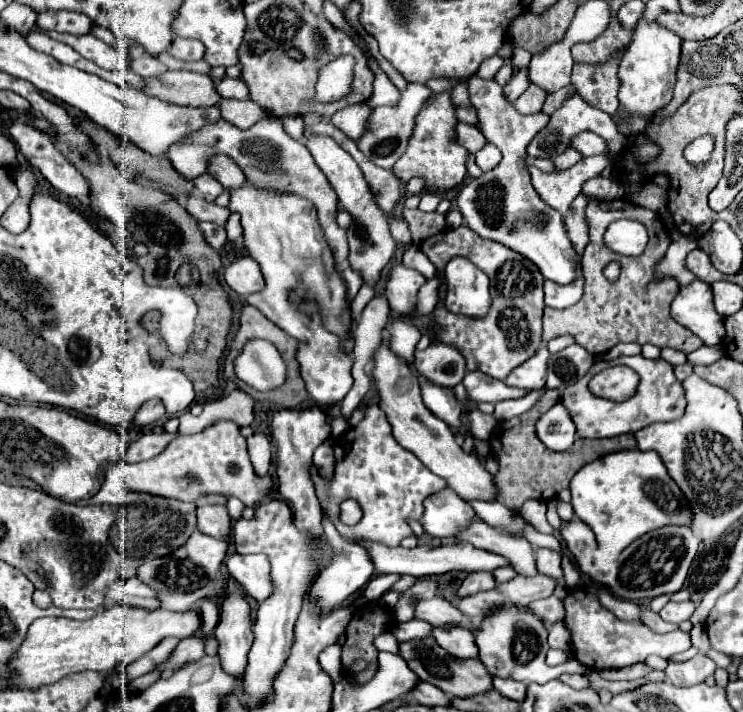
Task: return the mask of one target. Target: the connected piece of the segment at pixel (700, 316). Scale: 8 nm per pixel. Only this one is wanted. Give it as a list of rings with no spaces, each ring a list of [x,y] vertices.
[[[700,279],[692,285],[680,285],[672,301],[672,317],[696,333],[704,345],[718,345],[724,339],[724,319],[716,313],[712,287]]]

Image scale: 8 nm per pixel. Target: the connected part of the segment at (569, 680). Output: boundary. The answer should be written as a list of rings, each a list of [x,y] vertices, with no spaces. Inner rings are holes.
[[[564,673],[564,675],[560,675],[560,681],[564,681],[566,685],[570,685],[574,689],[592,689],[590,681],[584,675],[568,675],[568,673]]]

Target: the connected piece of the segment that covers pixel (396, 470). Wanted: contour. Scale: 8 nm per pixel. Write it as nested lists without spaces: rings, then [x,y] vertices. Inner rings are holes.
[[[366,403],[362,421],[334,441],[334,459],[336,465],[330,479],[324,479],[316,465],[310,467],[310,477],[324,515],[328,515],[338,533],[352,543],[376,541],[386,547],[398,547],[404,537],[412,535],[406,519],[420,519],[422,501],[428,495],[448,487],[444,479],[436,477],[413,453],[396,443],[396,439],[390,435],[390,423],[386,421],[384,411],[374,403]],[[390,481],[394,481],[396,487],[390,487]],[[348,497],[356,499],[364,509],[364,517],[356,527],[344,527],[338,519],[338,505]]]

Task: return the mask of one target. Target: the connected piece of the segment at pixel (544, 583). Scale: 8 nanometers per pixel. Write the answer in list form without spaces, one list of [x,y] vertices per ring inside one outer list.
[[[538,573],[534,577],[518,575],[512,581],[502,583],[500,589],[510,601],[520,603],[520,605],[528,605],[532,601],[551,596],[557,585],[552,577]]]

